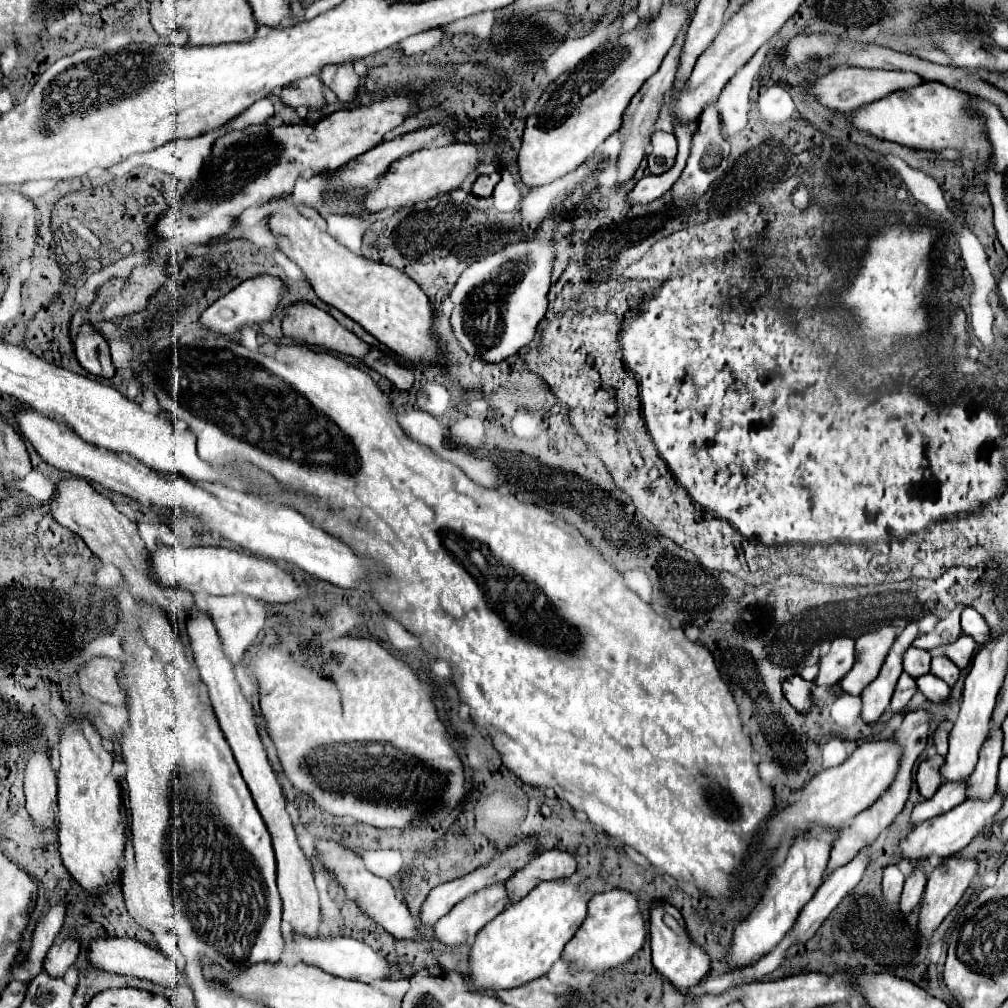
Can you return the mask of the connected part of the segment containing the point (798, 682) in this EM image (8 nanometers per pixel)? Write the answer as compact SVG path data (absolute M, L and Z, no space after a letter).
M791 675L787 677L783 683L783 695L787 697L787 701L801 713L807 713L811 709L811 697L809 697L809 683L805 679L801 679L799 675Z

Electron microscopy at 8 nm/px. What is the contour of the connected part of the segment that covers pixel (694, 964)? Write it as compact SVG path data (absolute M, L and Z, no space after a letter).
M667 901L651 903L651 907L649 907L649 941L651 941L651 951L653 951L653 965L681 993L689 993L689 987L695 987L701 981L701 977L705 977L707 971L711 969L709 957L701 947L693 945L691 941L681 941L681 937L663 923L663 913L671 913L683 925L683 917L673 905L669 905Z

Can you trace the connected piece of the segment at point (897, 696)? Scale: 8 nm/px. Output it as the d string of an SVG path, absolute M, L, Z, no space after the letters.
M903 673L903 675L899 677L899 681L897 681L897 687L895 687L895 693L893 693L893 699L891 699L891 709L893 709L893 713L903 711L903 709L907 707L909 699L911 699L915 693L917 693L917 683L915 683L915 679L913 679L911 675Z

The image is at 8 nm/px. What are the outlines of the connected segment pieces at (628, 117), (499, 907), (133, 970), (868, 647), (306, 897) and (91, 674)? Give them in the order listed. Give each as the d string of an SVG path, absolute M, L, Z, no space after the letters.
M687 25L679 31L673 47L669 49L669 53L665 55L665 59L659 67L659 73L655 73L655 77L651 77L651 81L647 81L647 85L643 85L639 89L639 93L631 99L631 105L627 107L627 113L623 115L623 125L619 129L619 133L621 133L621 153L617 157L617 185L627 183L635 175L635 171L637 171L641 159L643 159L643 145L649 141L649 135L651 135L653 125L657 121L659 109L663 107L669 91L673 89L675 73L677 73L677 67L679 67L679 55L681 55L683 43L685 43L685 33L687 33Z
M501 883L489 885L459 901L443 919L439 919L433 925L433 937L447 947L469 943L477 931L495 919L507 905L509 897L505 887Z
M95 937L87 945L87 961L105 973L115 973L123 977L133 977L133 979L143 979L151 981L155 985L161 985L165 989L173 989L177 985L177 965L171 957L161 953L159 949L141 943L137 939L129 937Z
M885 625L881 629L861 635L855 643L857 647L855 665L839 683L843 691L851 695L861 695L861 691L879 675L879 669L887 653L891 651L895 639L897 639L897 627L893 625Z
M201 611L191 613L191 617L187 621L187 635L191 639L191 649L195 655L195 663L197 663L201 681L209 689L211 703L213 703L215 715L219 719L221 731L225 735L231 751L235 751L233 755L235 755L235 761L241 769L241 775L243 775L243 779L253 795L253 801L255 801L269 833L271 833L273 849L275 849L275 857L277 857L277 885L279 885L279 893L283 899L283 921L291 923L291 927L299 933L307 933L309 937L317 937L321 915L319 915L319 895L317 895L317 889L313 883L311 863L303 855L299 841L297 841L297 835L295 835L295 829L293 829L293 823L291 823L291 817L285 811L285 797L281 795L279 783L277 783L273 769L267 761L267 753L265 753L263 743L257 735L257 729L253 723L253 709L247 703L247 699L241 695L241 687L235 679L235 671L223 655L223 643L221 643L221 637L217 635L213 621Z
M93 659L85 669L79 671L81 691L101 703L109 705L127 705L125 689L119 683L119 671L123 663L117 659Z

